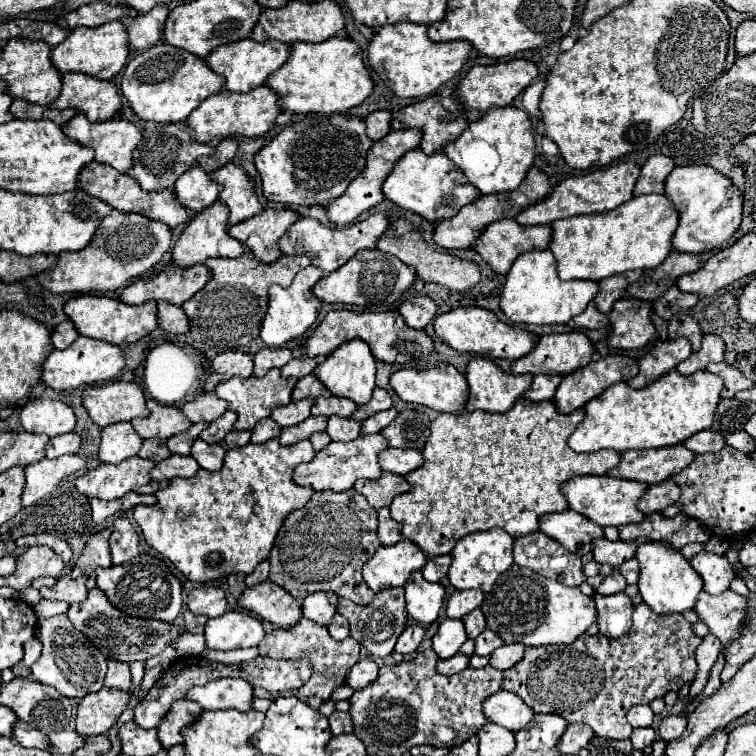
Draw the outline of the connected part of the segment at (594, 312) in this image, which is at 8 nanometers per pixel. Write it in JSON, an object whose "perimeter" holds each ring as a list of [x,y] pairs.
{"perimeter":[[[590,303],[586,307],[586,311],[582,311],[580,315],[574,317],[574,327],[576,329],[600,329],[600,327],[608,327],[610,321],[608,321],[608,315],[600,313],[594,303]]]}

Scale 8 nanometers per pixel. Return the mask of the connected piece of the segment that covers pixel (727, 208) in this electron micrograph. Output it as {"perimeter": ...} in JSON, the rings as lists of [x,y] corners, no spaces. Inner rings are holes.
{"perimeter":[[[710,165],[674,167],[666,177],[666,197],[678,211],[678,229],[672,235],[672,247],[680,253],[704,253],[722,247],[738,229],[742,219],[742,193],[730,179]]]}

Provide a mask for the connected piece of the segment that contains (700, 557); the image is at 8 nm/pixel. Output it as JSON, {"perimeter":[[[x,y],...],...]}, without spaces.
{"perimeter":[[[702,551],[690,559],[690,565],[704,579],[704,591],[708,591],[710,595],[724,593],[734,579],[734,569],[724,555]]]}

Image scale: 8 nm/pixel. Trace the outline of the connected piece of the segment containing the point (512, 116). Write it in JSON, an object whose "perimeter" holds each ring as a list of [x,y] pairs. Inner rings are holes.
{"perimeter":[[[490,107],[490,111],[470,123],[466,131],[454,141],[442,147],[442,153],[468,177],[468,181],[480,193],[504,193],[514,191],[526,177],[534,161],[534,137],[532,123],[526,111],[516,107]]]}

